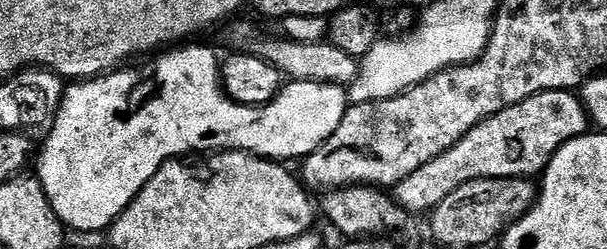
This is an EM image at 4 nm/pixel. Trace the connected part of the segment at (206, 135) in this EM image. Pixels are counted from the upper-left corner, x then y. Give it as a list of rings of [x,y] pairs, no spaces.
[[[189,41],[162,50],[156,56],[157,75],[142,83],[139,72],[114,69],[96,75],[94,79],[70,82],[64,88],[60,106],[51,119],[53,128],[45,139],[45,148],[38,159],[36,156],[35,175],[41,180],[53,212],[69,231],[104,232],[165,162],[186,157],[192,151],[246,151],[250,156],[263,159],[301,161],[339,129],[339,121],[343,121],[347,110],[346,88],[336,87],[333,83],[289,81],[270,103],[235,103],[221,86],[220,70],[215,63],[213,67],[212,49],[197,42],[201,41]]]

